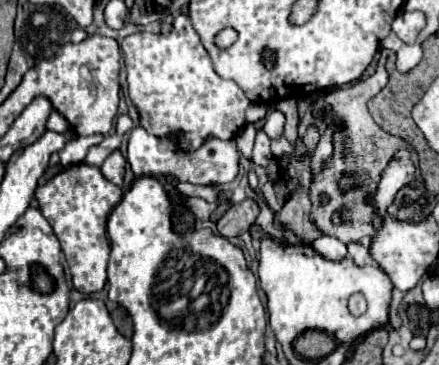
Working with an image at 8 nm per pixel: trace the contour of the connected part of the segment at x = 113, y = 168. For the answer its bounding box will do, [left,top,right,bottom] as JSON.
[100,150,126,186]

